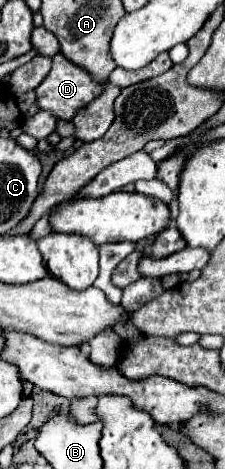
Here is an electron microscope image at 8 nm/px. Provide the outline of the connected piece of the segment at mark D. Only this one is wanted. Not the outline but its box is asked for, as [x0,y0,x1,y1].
[36,53,104,121]

